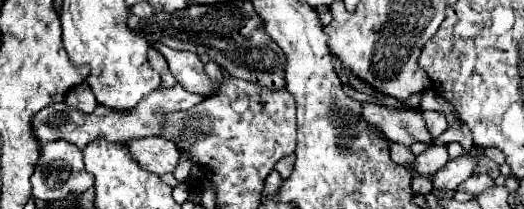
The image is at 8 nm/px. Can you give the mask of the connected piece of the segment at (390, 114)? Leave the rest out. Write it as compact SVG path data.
M364 103L364 113L366 121L382 129L382 133L396 143L412 145L412 143L434 143L434 137L428 133L422 115L414 109L410 111L396 111L396 109L386 109L374 103Z

